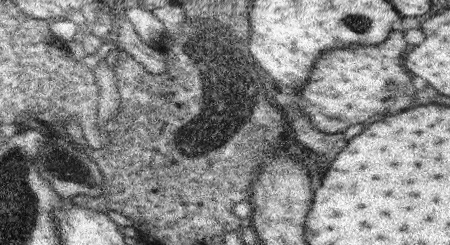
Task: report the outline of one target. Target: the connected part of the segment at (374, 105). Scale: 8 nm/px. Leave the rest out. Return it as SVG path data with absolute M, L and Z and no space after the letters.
M394 30L378 46L326 50L314 61L314 68L303 88L295 90L298 108L306 112L318 130L326 134L342 132L350 124L364 122L366 118L386 110L400 94L414 92L412 78L400 64L404 50L404 34Z

